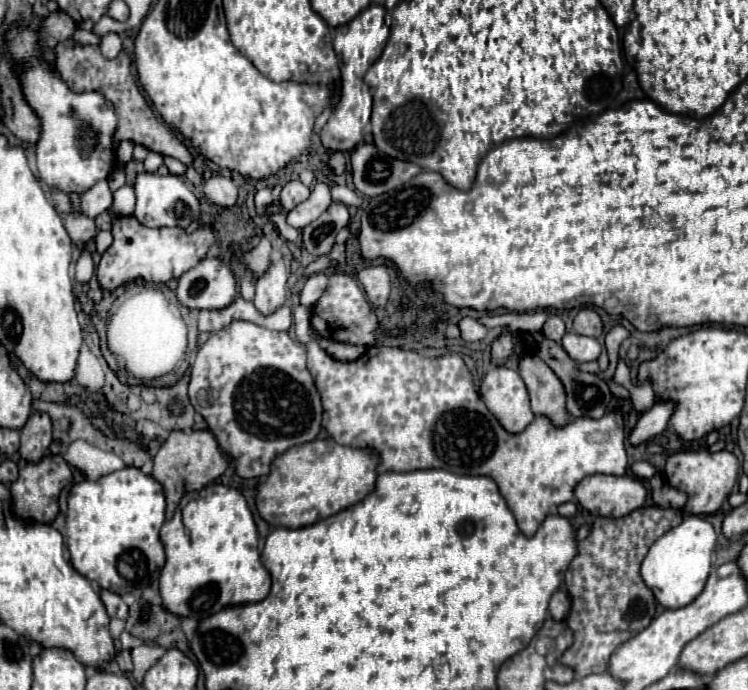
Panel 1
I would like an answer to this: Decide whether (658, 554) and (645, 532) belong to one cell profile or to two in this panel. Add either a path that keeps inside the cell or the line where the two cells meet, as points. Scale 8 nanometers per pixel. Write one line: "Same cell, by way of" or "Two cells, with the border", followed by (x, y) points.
Two cells, with the border (653, 594), (642, 578), (642, 562), (650, 546), (658, 538), (664, 536), (666, 532), (679, 526), (683, 522), (683, 518)

